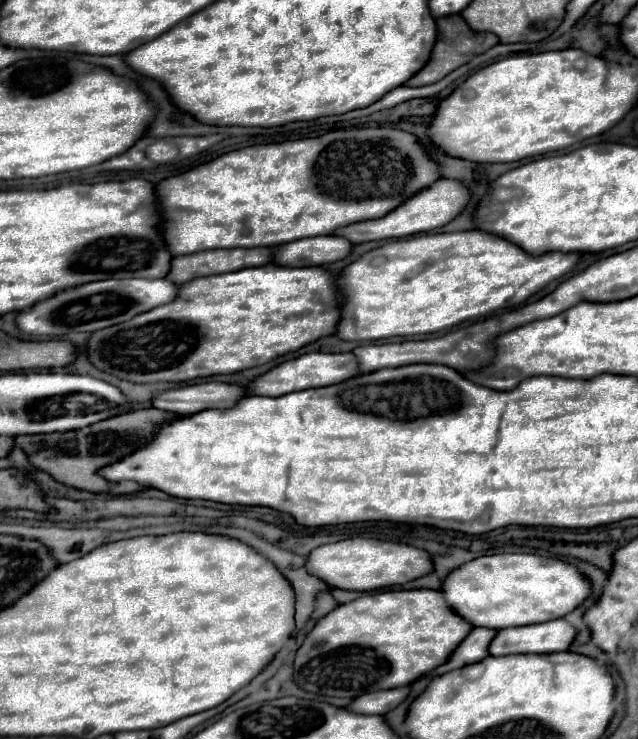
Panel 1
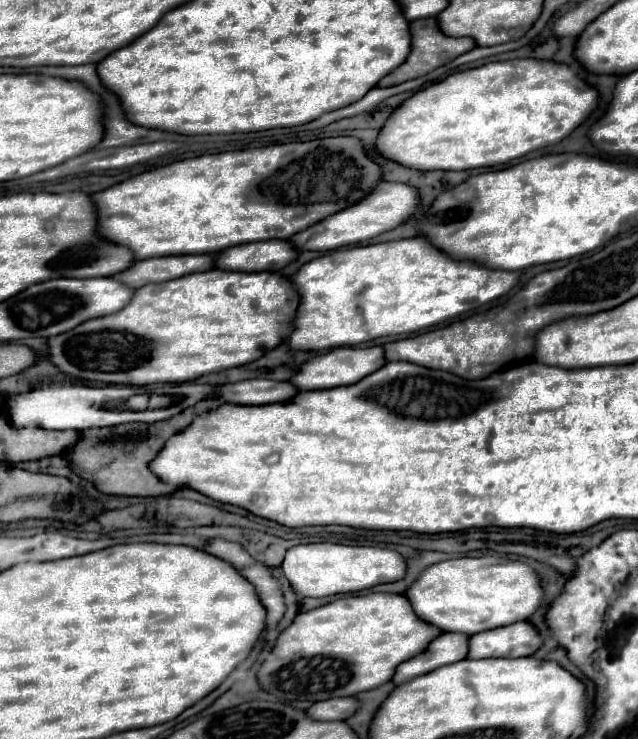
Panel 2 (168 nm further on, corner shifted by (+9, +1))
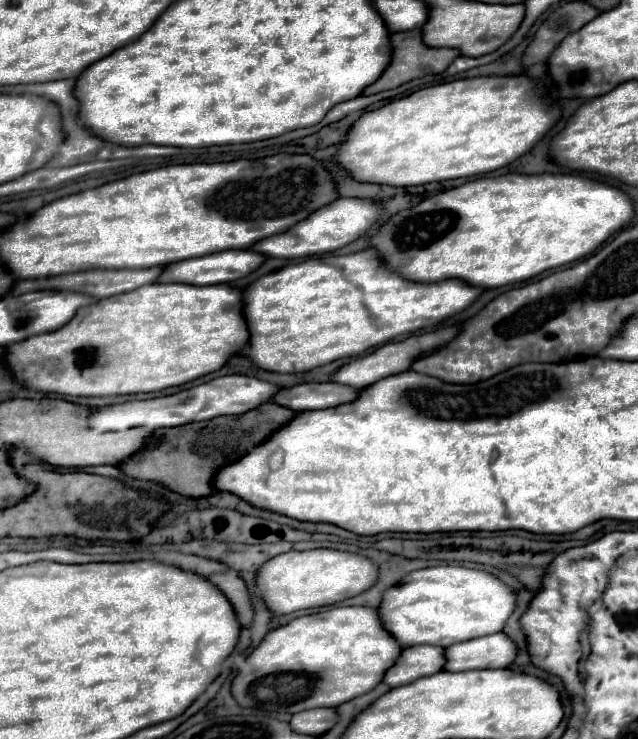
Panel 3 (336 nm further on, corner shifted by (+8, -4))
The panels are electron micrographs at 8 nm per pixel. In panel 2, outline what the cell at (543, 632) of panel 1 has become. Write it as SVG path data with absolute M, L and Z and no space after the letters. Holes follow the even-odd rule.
M515 622L511 626L501 626L471 636L469 658L521 658L535 654L541 644L541 634L533 624Z

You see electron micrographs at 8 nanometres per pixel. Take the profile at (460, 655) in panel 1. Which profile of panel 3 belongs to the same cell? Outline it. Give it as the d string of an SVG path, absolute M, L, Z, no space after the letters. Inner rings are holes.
M408 647L402 649L396 663L384 673L384 683L388 687L408 685L420 677L438 673L444 667L442 647Z

